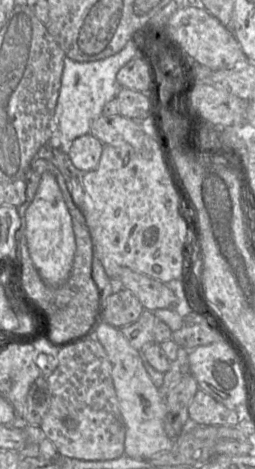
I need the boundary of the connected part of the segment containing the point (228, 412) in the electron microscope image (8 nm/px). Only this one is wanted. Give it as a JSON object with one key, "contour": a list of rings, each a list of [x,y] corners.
{"contour":[[[200,388],[189,405],[188,414],[192,424],[235,427],[239,422],[235,410],[227,408]]]}

